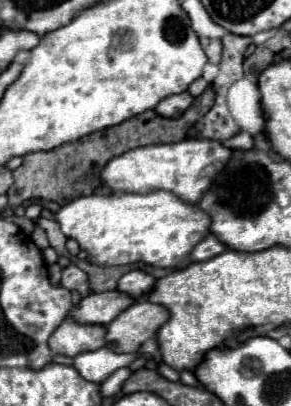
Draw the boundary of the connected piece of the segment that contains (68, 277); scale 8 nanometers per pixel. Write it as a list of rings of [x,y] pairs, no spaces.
[[[73,264],[63,270],[61,286],[67,288],[67,290],[77,290],[81,296],[87,296],[87,294],[89,294],[89,288],[87,288],[87,274],[85,274],[83,270],[79,270],[77,266],[73,266]]]

